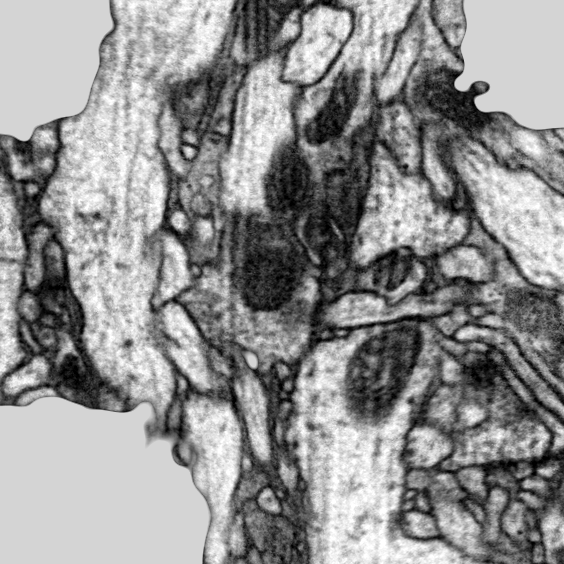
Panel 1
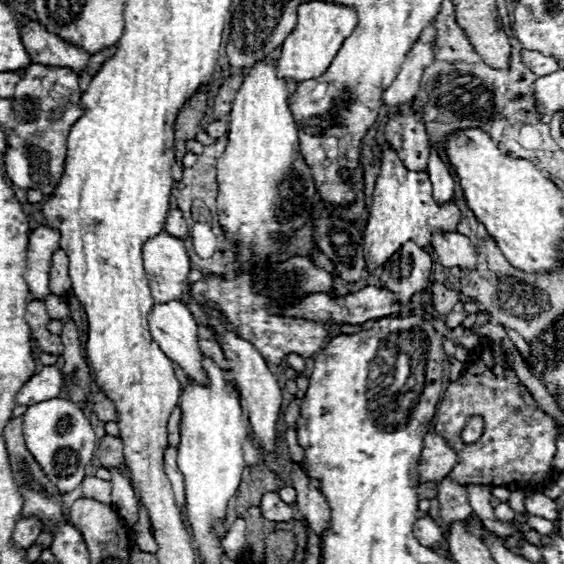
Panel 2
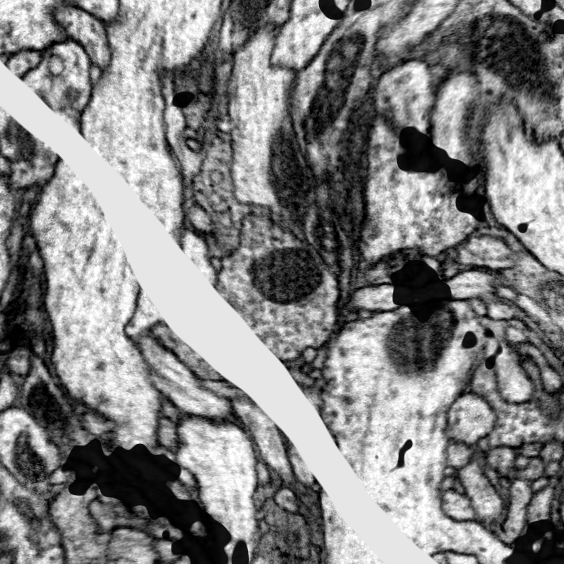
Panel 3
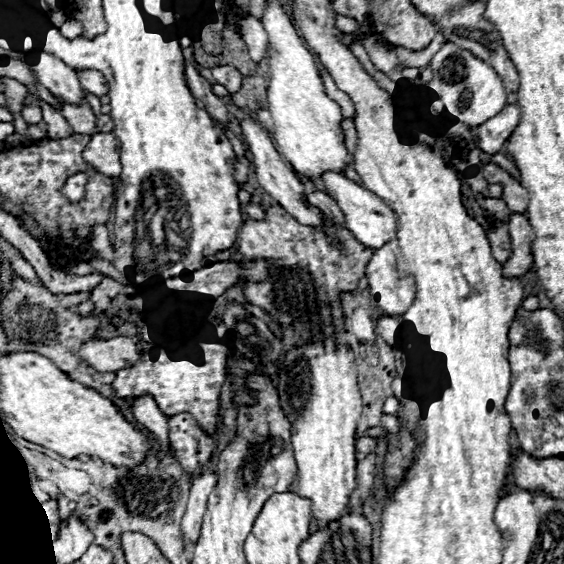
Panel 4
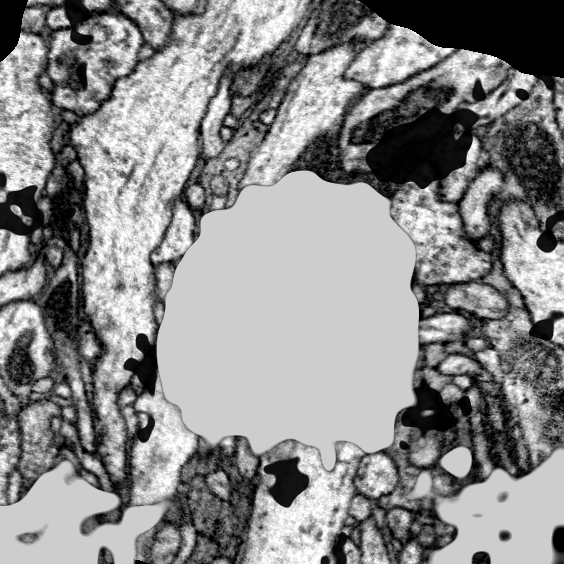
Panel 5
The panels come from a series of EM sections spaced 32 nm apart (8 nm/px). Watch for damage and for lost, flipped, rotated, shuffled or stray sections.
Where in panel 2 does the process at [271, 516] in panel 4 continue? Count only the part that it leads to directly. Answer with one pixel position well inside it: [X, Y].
[321, 27]

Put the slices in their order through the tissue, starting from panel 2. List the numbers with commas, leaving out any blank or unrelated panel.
2, 4, 1, 5, 3

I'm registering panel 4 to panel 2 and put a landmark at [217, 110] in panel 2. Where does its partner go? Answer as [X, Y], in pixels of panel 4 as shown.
[371, 464]

